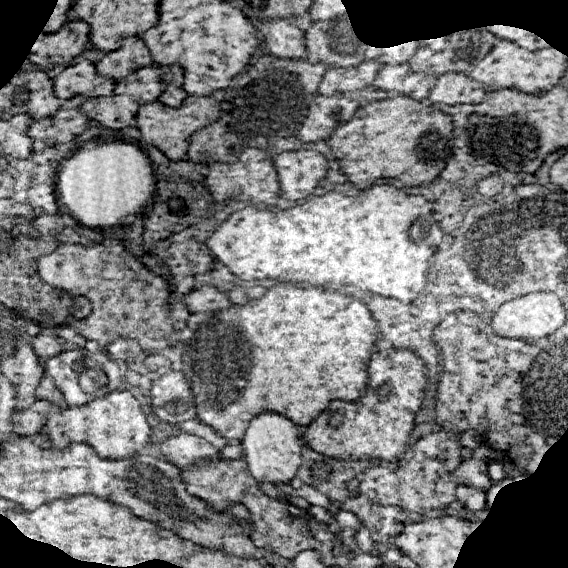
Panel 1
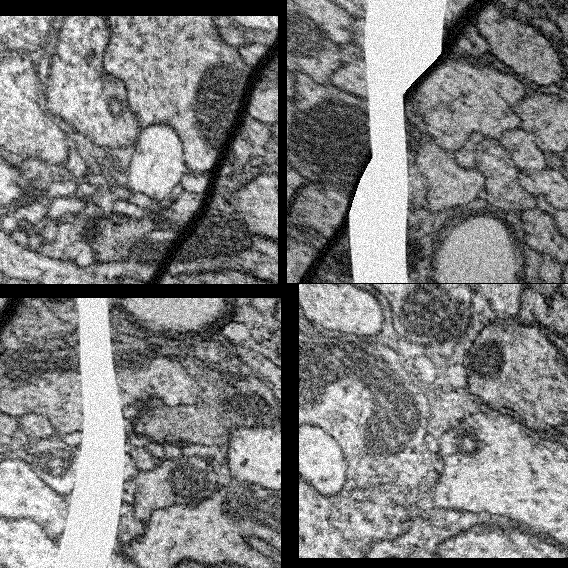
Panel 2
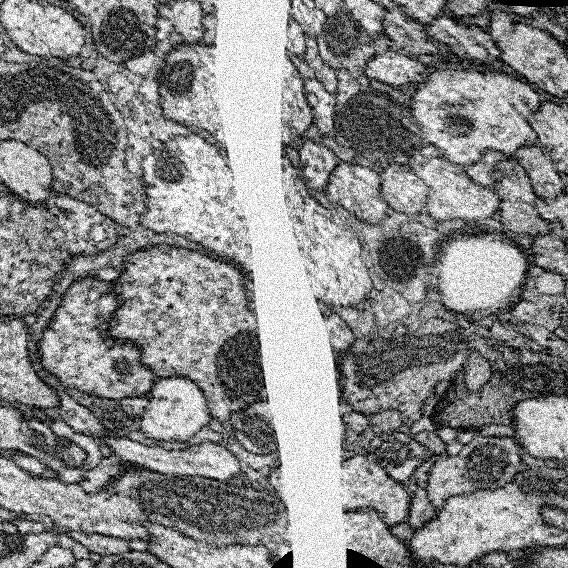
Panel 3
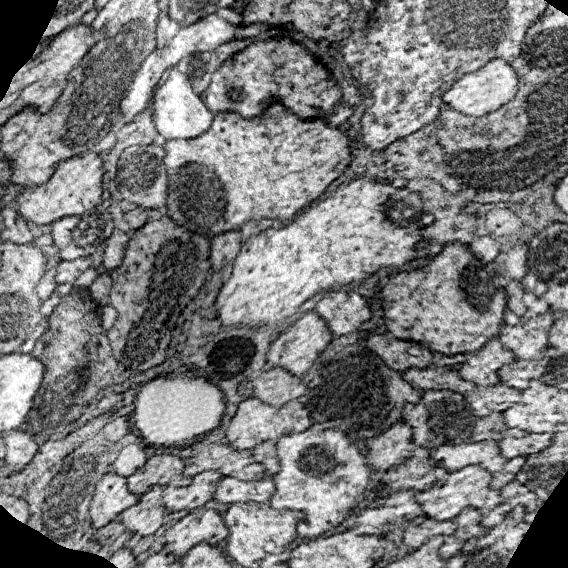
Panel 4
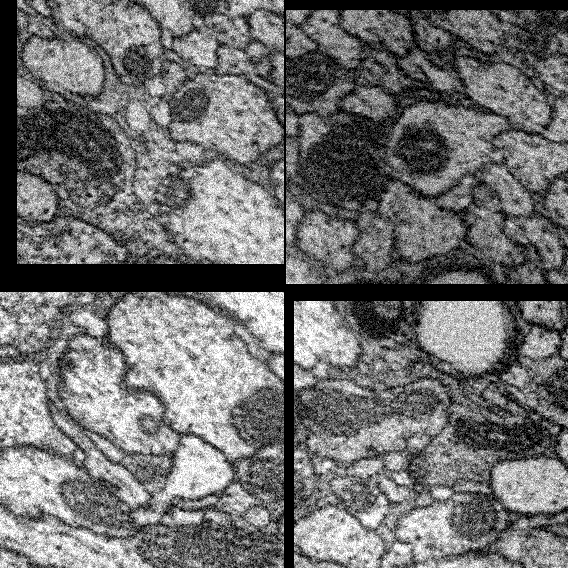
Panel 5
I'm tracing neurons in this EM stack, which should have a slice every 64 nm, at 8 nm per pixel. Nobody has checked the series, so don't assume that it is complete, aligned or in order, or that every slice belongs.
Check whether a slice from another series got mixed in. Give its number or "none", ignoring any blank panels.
none

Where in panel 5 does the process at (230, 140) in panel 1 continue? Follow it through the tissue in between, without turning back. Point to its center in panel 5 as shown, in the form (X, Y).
(375, 248)

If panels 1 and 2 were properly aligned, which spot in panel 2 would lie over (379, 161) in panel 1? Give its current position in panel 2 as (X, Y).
(527, 400)

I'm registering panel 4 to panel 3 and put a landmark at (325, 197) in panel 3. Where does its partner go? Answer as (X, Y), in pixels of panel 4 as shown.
(307, 307)

